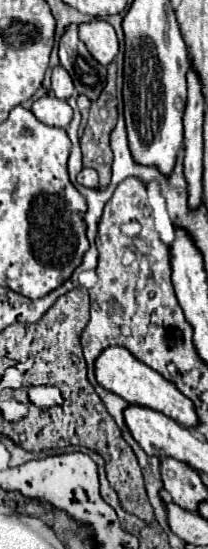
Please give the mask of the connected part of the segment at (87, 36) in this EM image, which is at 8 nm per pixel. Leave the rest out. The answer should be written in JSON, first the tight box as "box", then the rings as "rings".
{"box":[79,20,119,66],"rings":[[[93,20],[89,24],[81,24],[79,38],[83,40],[83,44],[91,52],[91,56],[103,66],[109,66],[119,52],[117,34],[115,34],[113,26],[105,20]]]}

